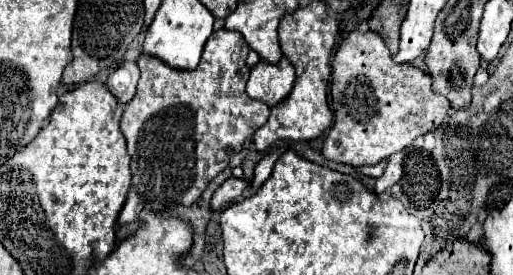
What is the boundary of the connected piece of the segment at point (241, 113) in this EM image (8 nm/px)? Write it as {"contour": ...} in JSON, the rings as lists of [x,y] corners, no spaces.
{"contour":[[[223,27],[209,37],[201,63],[195,71],[175,71],[145,55],[137,59],[141,79],[137,85],[137,95],[125,107],[121,117],[121,131],[127,139],[127,151],[131,155],[133,187],[151,207],[159,207],[149,211],[169,211],[179,203],[185,207],[193,205],[207,183],[229,165],[231,151],[241,151],[245,139],[267,121],[269,105],[255,101],[245,93],[245,83],[249,77],[249,67],[245,65],[247,53],[249,47],[243,35]]]}

